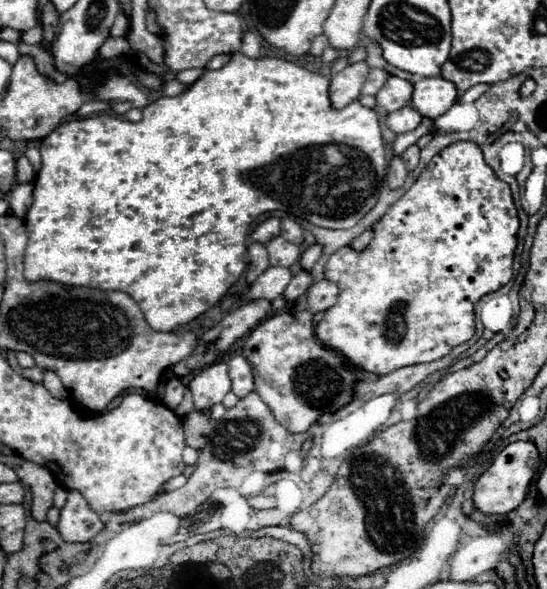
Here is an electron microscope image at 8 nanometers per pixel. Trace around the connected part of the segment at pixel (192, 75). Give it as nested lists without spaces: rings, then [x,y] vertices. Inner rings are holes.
[[[186,69],[177,73],[176,79],[188,87],[188,85],[192,85],[202,73],[204,73],[204,69]]]

